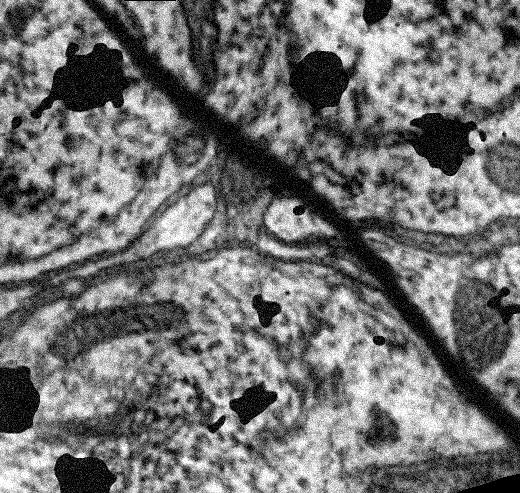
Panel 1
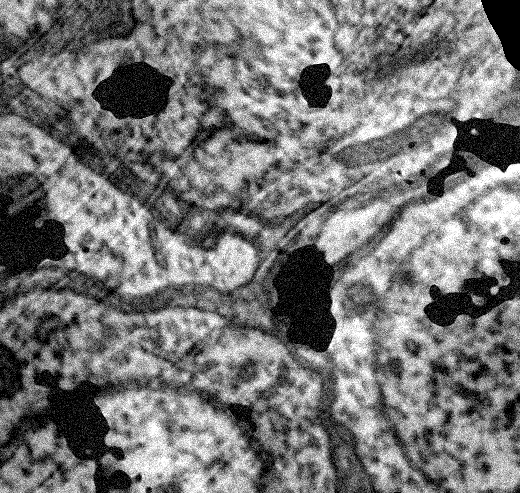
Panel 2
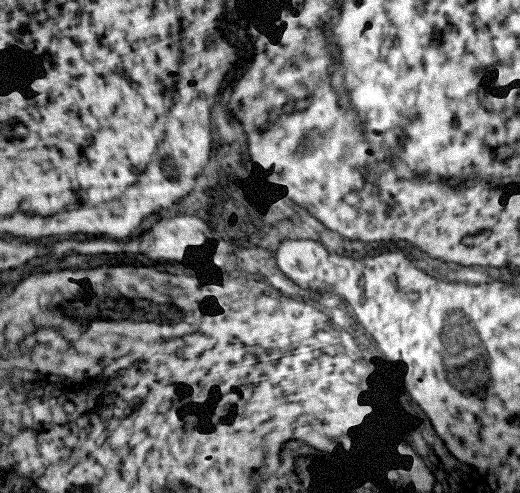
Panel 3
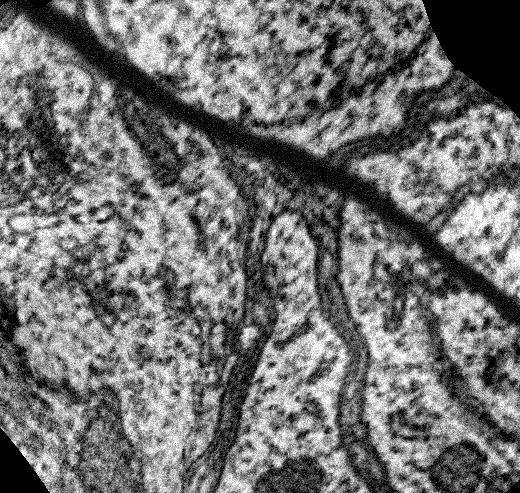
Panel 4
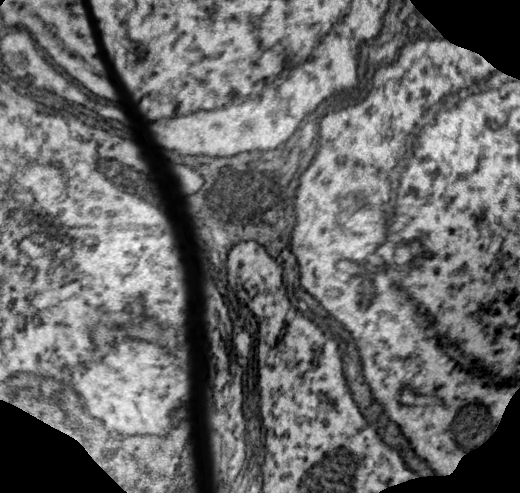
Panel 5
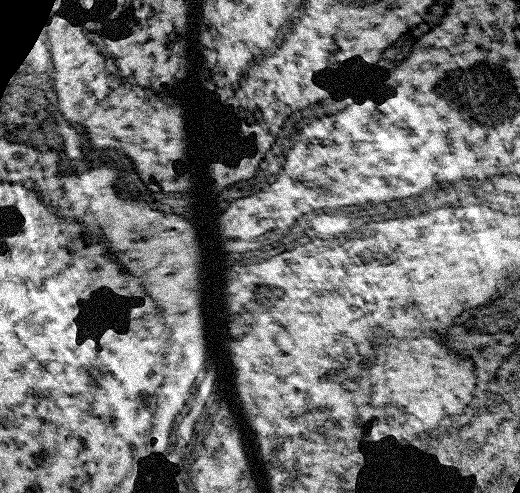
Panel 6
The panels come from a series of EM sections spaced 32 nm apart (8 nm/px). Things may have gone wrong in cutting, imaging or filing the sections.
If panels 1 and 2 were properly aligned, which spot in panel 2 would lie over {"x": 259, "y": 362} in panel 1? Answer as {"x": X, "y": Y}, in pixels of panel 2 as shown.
{"x": 248, "y": 110}

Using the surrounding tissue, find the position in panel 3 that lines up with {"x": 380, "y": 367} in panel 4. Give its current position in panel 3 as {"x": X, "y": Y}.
{"x": 421, "y": 236}

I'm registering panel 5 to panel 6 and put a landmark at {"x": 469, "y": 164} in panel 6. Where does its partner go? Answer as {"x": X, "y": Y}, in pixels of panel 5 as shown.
{"x": 276, "y": 458}

